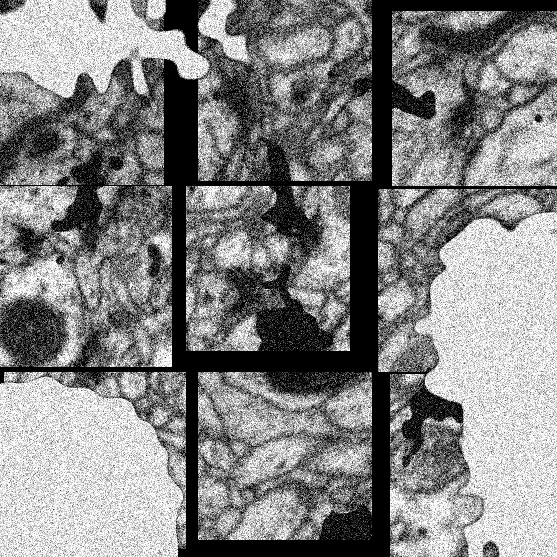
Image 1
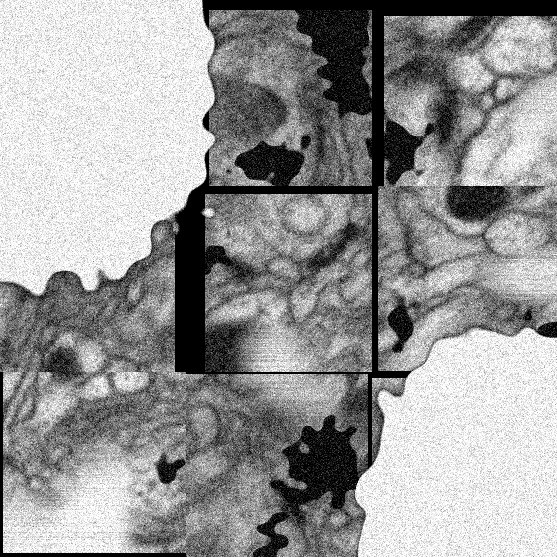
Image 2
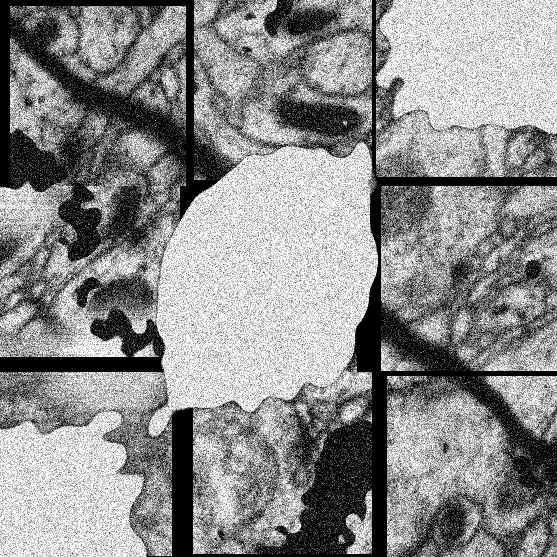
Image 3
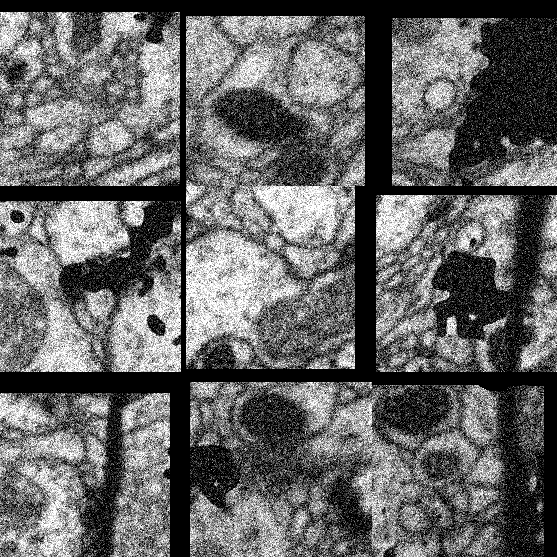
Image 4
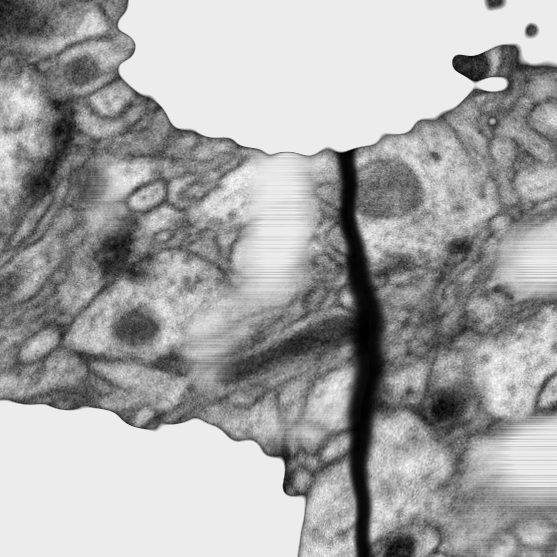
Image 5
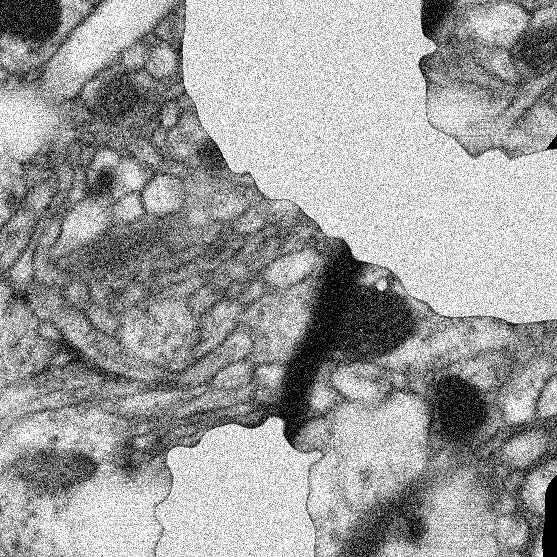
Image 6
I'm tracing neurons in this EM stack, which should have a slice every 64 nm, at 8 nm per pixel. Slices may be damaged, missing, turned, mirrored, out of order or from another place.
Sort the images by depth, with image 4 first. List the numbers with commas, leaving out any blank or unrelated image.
4, 3, 5, 1, 2, 6

